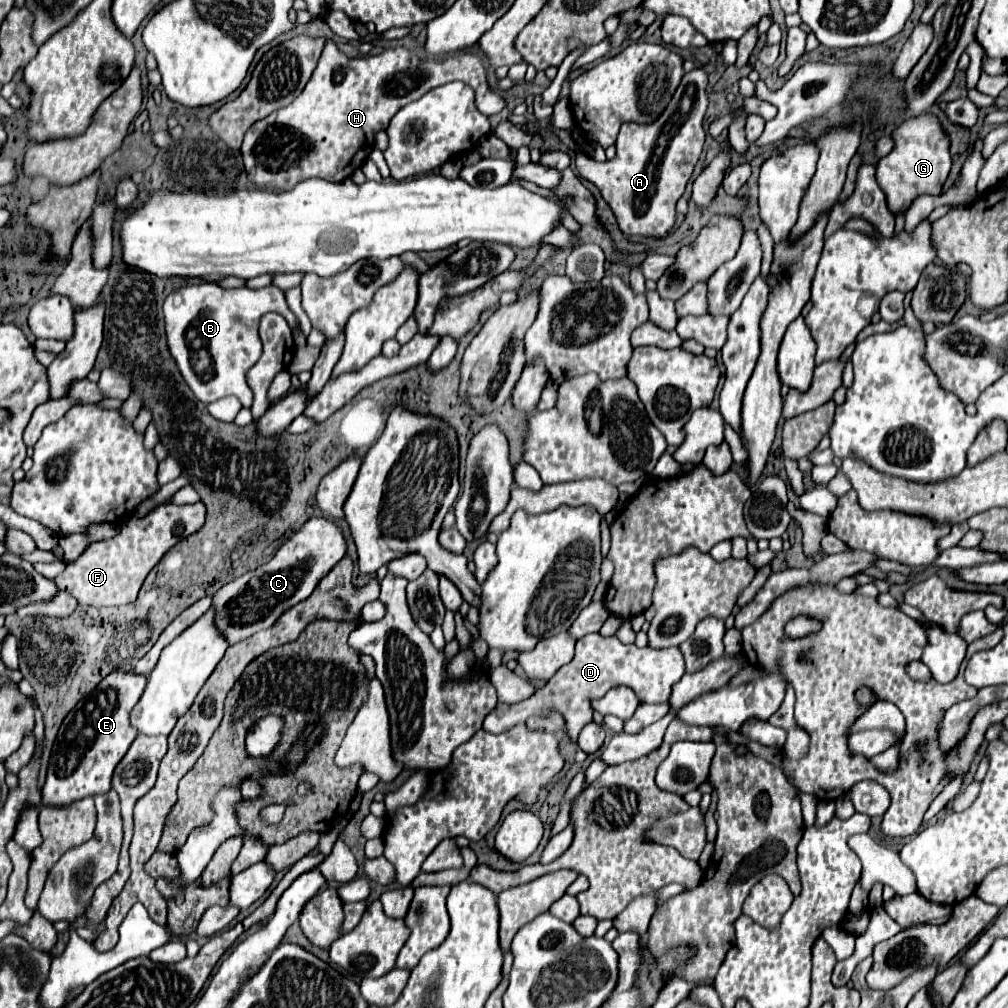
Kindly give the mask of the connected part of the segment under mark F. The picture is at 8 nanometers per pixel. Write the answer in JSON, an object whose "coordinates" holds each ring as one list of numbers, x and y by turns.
{"coordinates":[[161,504,147,516,129,516,121,524,121,532,115,538,91,542,89,548,73,562,67,564,63,574,55,578,55,584,69,592,83,606,123,606,137,600,137,592,145,576,161,560,161,556,177,544,183,536,197,532,205,522,205,504]]}

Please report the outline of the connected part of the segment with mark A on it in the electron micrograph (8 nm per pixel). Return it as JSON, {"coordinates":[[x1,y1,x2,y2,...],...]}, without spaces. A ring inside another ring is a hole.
{"coordinates":[[699,66,693,68,691,72,683,74,681,84,677,86,671,102,667,104,665,112,661,112,661,116,657,120,653,120,653,124,623,124,621,132,617,136,617,154,611,160,599,162,595,158,591,158,585,152,577,152,575,156,575,164,577,170,583,178,587,178,589,182,593,182,603,198,609,202,609,206,613,208,619,228,627,234,627,236,653,236,653,238,663,238,675,224,675,202,681,198,687,180,693,174,695,164,699,162,701,154,703,154,703,144,705,144,705,130,703,130,703,118,705,118,705,110,707,110,707,72]]}

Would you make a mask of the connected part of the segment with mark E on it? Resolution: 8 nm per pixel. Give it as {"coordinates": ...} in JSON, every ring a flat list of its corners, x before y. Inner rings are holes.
{"coordinates":[[111,672,103,682,81,700,63,720,51,750,47,780,41,788,41,806,65,806,85,796,97,796,111,790,111,776,119,760,129,750,137,730,129,724,129,712,145,690,145,676,133,672]]}

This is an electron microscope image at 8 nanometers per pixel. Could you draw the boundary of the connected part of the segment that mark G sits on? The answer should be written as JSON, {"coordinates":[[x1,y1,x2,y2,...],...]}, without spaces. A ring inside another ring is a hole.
{"coordinates":[[921,114,905,120,891,134,895,146,877,164,877,182,887,196,891,212,907,210,915,196,919,194,941,194,943,184,949,176,951,154,949,154,949,134,941,126,935,114]]}

